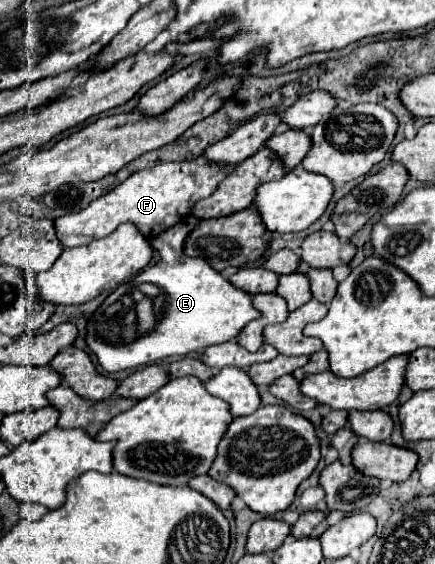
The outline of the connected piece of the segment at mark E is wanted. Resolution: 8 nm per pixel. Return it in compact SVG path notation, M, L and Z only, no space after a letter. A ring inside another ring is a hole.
M182 256L174 262L158 260L154 266L142 270L132 282L116 288L100 308L90 316L86 326L86 346L96 354L98 364L106 372L120 372L126 368L138 368L154 364L160 358L168 356L186 356L194 350L208 348L212 344L228 342L238 336L238 332L260 312L252 306L252 298L234 288L222 274L218 274L210 264L198 258ZM208 276L210 282L208 282ZM138 284L158 284L164 292L162 302L154 306L154 316L150 322L140 320L136 312L134 290ZM124 328L132 328L128 336L122 336Z

